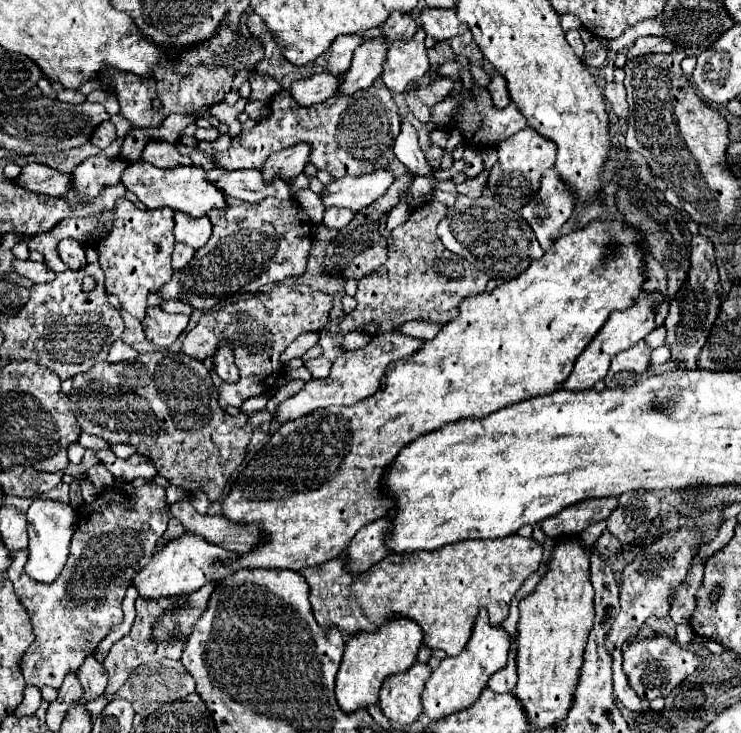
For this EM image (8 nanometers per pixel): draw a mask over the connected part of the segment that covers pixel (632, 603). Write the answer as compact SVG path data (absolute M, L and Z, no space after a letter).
M679 528L677 532L671 532L671 534L667 532L657 542L653 542L651 546L641 548L641 552L635 556L635 560L623 572L621 612L619 612L617 620L613 622L613 626L605 638L605 646L607 646L609 654L613 656L613 690L615 690L615 696L619 698L619 702L627 710L639 710L639 712L647 710L647 702L637 698L635 692L627 686L627 676L621 668L621 644L627 638L635 636L649 616L663 618L669 614L669 606L671 606L669 594L687 576L687 568L689 568L695 552L697 552L697 546L699 546L699 538L697 538L695 530Z

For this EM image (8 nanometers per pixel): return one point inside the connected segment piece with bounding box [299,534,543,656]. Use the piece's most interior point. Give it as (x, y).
(442, 591)

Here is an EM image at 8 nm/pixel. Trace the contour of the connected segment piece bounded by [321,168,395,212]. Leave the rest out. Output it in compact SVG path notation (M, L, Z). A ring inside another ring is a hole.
M389 168L375 170L363 176L345 176L335 180L333 184L327 184L321 200L325 206L343 206L359 212L381 198L389 190L393 180L395 174Z

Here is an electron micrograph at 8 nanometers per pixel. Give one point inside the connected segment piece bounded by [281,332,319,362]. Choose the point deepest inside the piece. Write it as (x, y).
(305, 341)

